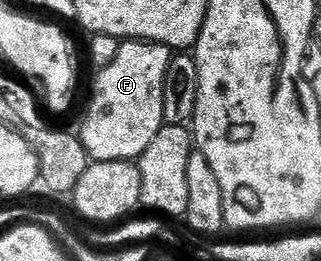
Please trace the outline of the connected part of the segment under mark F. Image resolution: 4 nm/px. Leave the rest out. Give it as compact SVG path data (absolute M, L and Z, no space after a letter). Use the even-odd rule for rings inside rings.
M125 39L120 42L118 54L107 67L97 69L95 75L97 78L93 81L93 98L89 101L89 110L85 113L85 122L79 128L79 136L81 142L85 144L85 149L89 152L93 161L132 161L136 162L143 155L143 151L147 151L151 139L155 139L155 135L159 135L159 131L165 126L165 80L169 71L171 62L171 50L165 45L155 45L152 41L138 41L136 39Z

